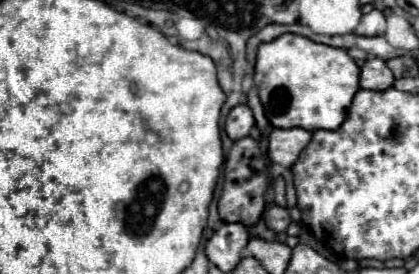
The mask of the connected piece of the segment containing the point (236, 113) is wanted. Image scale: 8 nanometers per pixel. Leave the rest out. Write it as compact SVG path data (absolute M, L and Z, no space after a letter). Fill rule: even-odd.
M237 105L227 115L225 131L233 141L237 141L237 139L247 137L249 131L253 129L253 125L255 125L255 119L253 119L251 109L247 105Z

